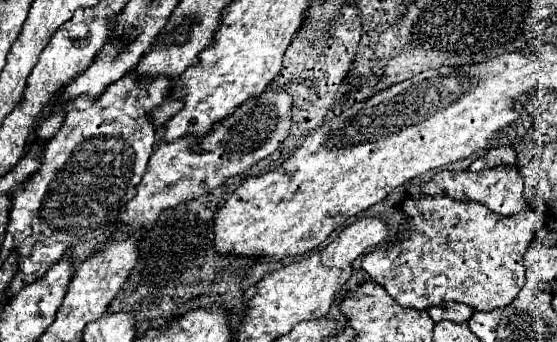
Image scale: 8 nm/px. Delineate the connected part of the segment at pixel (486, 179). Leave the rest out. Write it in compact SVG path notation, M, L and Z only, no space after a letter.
M492 167L482 171L438 171L428 183L422 185L424 195L432 197L452 197L456 201L476 201L500 215L516 215L526 209L526 201L522 197L522 175L520 167Z

